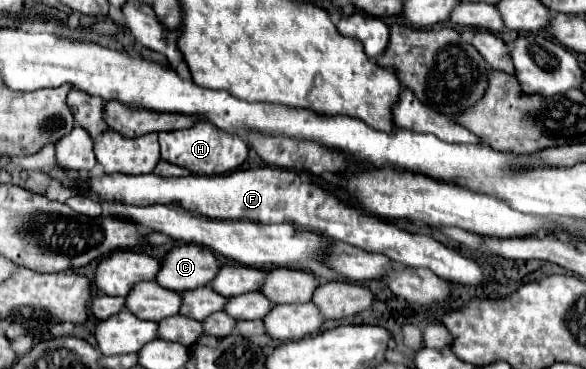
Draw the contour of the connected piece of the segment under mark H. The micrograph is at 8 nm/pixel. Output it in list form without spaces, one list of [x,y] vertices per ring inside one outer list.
[[[197,122],[193,128],[187,130],[173,130],[173,132],[159,132],[159,144],[161,144],[161,158],[187,168],[193,174],[205,174],[205,176],[217,176],[217,174],[229,174],[237,170],[249,154],[249,146],[239,134],[219,134],[215,126],[207,126],[207,122]]]

